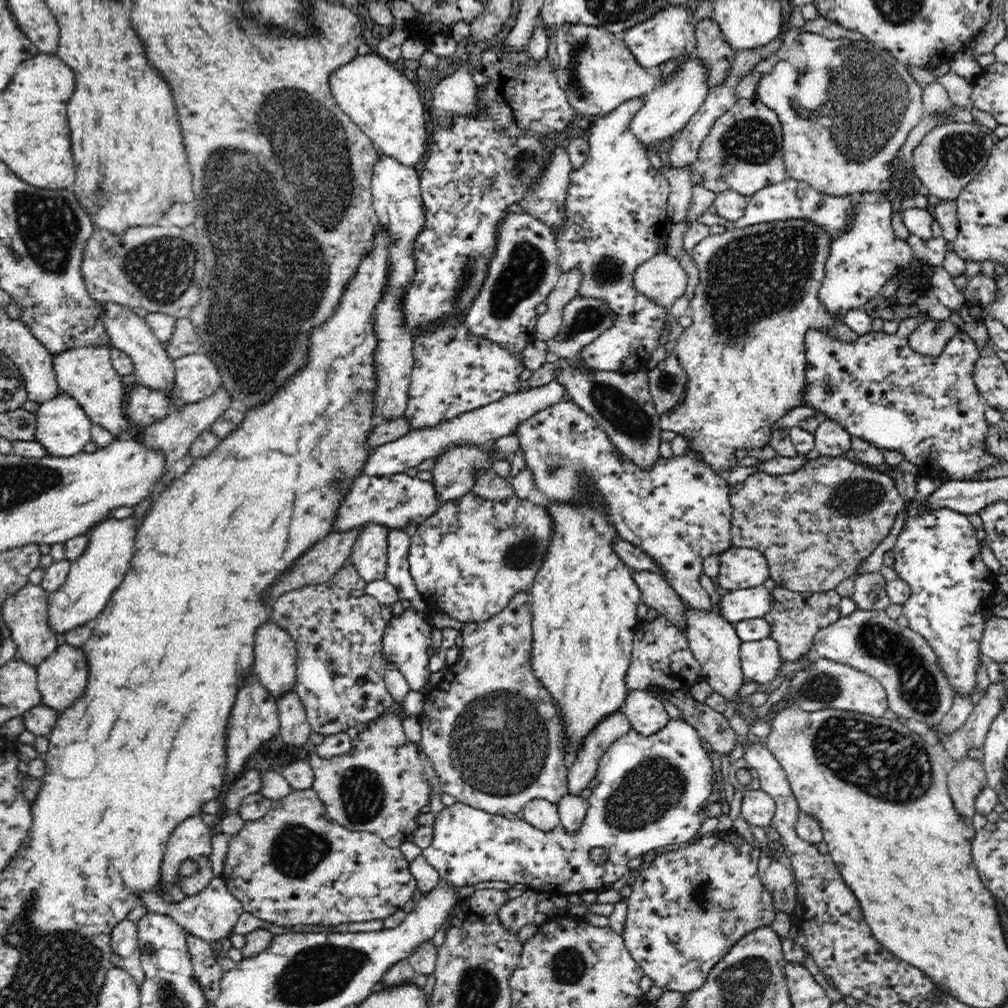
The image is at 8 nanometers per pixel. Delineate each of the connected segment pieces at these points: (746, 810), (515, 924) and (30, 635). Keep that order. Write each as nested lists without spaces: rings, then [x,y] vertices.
[[[763,790],[744,791],[741,801],[741,816],[750,825],[770,827],[775,815],[774,799]]]
[[[528,888],[519,898],[509,900],[500,906],[498,921],[510,933],[518,934],[523,926],[532,924],[534,918],[539,917],[536,905],[548,897],[544,891]]]
[[[28,583],[15,595],[8,597],[2,605],[4,620],[18,646],[18,658],[36,668],[59,646],[56,632],[49,625],[48,597],[49,592],[40,585]]]

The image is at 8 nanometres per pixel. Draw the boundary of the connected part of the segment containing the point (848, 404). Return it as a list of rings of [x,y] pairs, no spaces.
[[[925,316],[920,318],[908,318],[899,322],[899,329],[895,334],[887,334],[884,331],[870,331],[866,334],[859,335],[854,342],[842,341],[836,337],[834,332],[828,330],[817,330],[810,328],[805,334],[805,349],[806,349],[806,386],[802,388],[802,402],[800,406],[813,408],[816,414],[824,415],[824,418],[836,421],[842,425],[842,428],[848,432],[851,437],[860,438],[871,445],[874,445],[880,450],[897,450],[901,452],[904,459],[912,462],[920,468],[923,474],[928,474],[936,478],[944,478],[945,481],[966,481],[974,480],[982,471],[1006,463],[1005,460],[998,458],[987,450],[985,446],[988,432],[990,432],[992,424],[988,423],[984,413],[989,407],[984,397],[978,391],[978,387],[972,381],[972,368],[974,362],[978,360],[979,347],[976,342],[963,332],[956,333],[949,342],[944,346],[944,350],[937,356],[924,355],[913,350],[908,342],[910,334],[916,330],[919,323],[924,321]]]

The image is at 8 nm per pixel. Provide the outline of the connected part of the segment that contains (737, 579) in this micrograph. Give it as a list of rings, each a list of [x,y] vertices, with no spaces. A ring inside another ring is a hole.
[[[731,545],[720,554],[717,581],[722,588],[733,591],[763,585],[769,578],[766,558],[756,549]]]

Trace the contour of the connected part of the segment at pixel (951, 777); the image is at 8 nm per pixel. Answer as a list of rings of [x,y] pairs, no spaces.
[[[969,758],[961,760],[947,776],[947,786],[956,815],[962,819],[972,819],[976,814],[977,796],[987,787],[987,777],[982,761]]]

